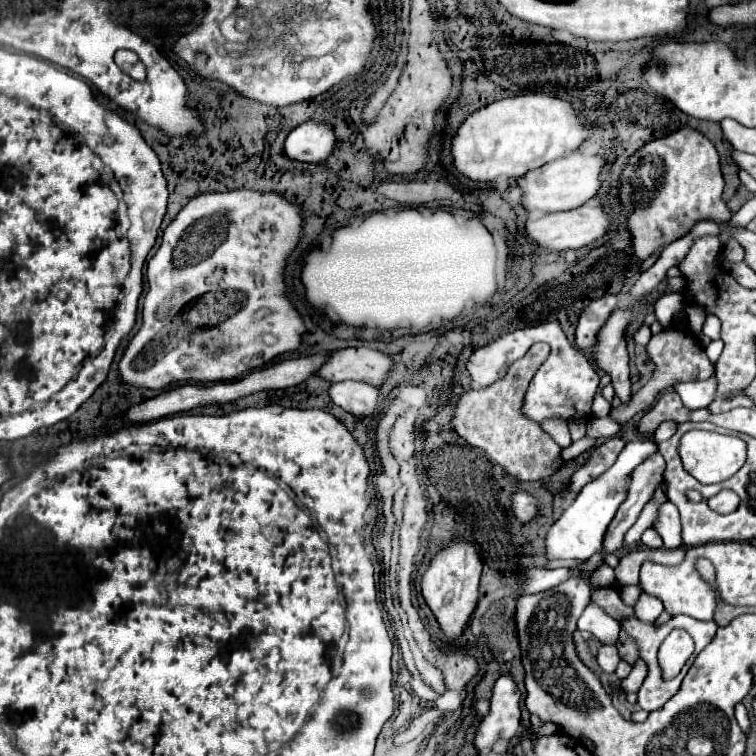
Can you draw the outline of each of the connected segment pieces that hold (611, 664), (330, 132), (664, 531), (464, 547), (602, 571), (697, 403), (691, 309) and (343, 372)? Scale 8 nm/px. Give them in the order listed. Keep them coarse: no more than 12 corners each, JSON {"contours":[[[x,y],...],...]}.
{"contours":[[[603,644],[599,648],[599,666],[615,672],[619,664],[617,648]],[[307,120],[285,140],[285,154],[325,162],[337,146],[333,124]],[[671,502],[659,508],[653,522],[665,548],[681,540],[679,512]],[[455,538],[423,574],[449,640],[477,606],[483,562]],[[602,563],[594,572],[582,575],[592,590],[615,582],[613,569]],[[709,380],[675,384],[687,408],[707,408],[715,400]],[[689,303],[686,316],[689,331],[701,332],[707,316],[704,309]],[[371,348],[331,352],[319,376],[381,386],[395,360]]]}

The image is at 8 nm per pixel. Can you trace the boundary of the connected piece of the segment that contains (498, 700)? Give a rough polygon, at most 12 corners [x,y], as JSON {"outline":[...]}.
{"outline":[[513,676],[493,686],[491,712],[475,736],[479,752],[519,732],[521,692]]}

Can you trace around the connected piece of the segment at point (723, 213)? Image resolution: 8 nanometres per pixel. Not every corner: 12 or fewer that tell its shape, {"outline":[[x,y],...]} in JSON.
{"outline":[[681,128],[635,152],[621,204],[641,260],[697,222],[727,222],[709,138]]}

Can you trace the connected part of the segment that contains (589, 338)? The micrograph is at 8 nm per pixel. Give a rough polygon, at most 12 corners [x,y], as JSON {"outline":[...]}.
{"outline":[[617,296],[591,302],[579,318],[575,342],[589,352],[617,308]]}

